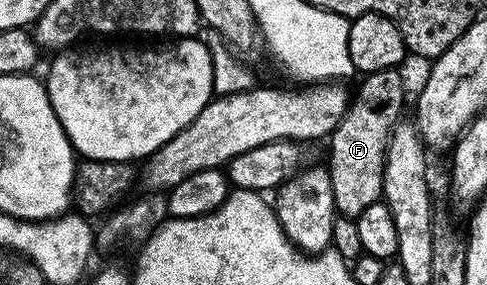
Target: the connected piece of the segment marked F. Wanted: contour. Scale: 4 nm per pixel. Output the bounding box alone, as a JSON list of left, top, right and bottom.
[329,70,403,219]

